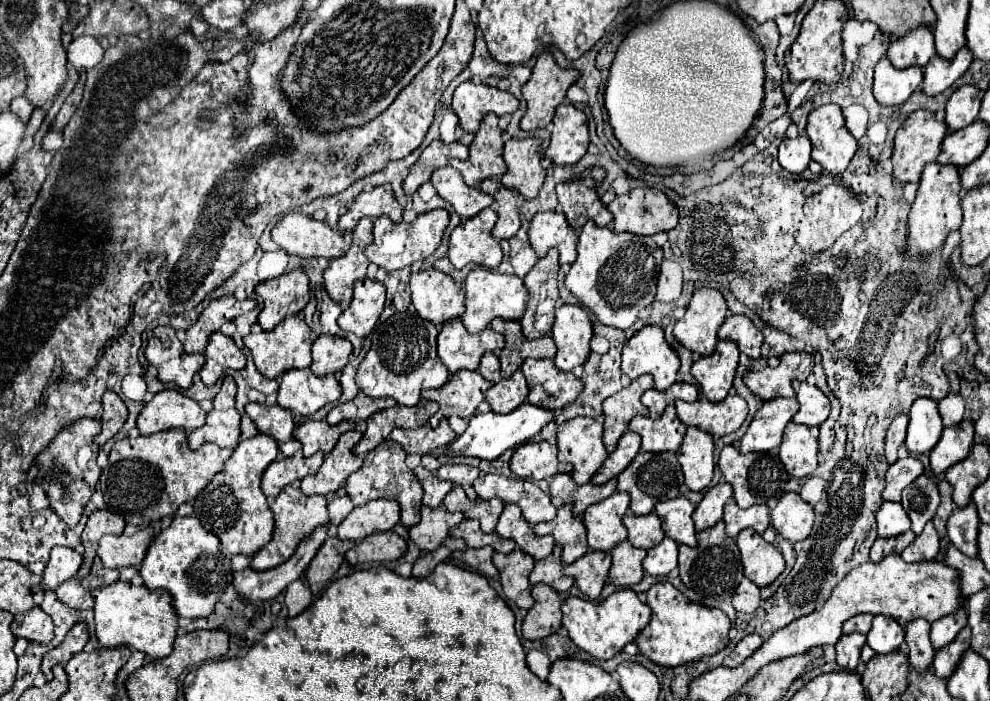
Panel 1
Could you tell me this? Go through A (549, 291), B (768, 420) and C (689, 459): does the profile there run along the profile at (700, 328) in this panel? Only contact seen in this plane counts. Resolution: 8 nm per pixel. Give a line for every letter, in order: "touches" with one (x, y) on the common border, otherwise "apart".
A: apart
B: apart
C: apart

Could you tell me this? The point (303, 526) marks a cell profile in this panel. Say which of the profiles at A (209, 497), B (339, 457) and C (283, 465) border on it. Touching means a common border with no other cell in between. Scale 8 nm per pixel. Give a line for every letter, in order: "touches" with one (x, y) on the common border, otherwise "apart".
A: touches (273, 528)
B: touches (310, 495)
C: touches (280, 491)

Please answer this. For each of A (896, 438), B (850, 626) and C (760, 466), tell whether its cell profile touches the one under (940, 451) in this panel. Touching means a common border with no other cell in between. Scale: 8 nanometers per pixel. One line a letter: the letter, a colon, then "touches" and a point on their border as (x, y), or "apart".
A: apart
B: apart
C: apart

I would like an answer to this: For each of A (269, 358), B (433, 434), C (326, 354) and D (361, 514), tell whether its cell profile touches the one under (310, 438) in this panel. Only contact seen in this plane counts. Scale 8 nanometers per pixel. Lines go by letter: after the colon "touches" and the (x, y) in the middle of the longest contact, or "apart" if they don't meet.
A: apart
B: apart
C: apart
D: apart

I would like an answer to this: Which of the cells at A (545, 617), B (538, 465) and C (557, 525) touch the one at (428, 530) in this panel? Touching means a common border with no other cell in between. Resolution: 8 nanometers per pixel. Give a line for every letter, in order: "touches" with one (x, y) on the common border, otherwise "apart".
A: apart
B: apart
C: apart

